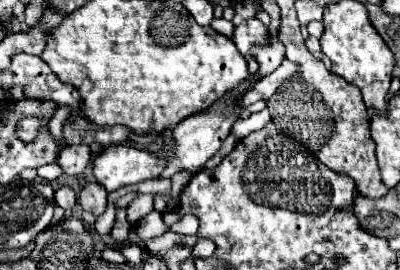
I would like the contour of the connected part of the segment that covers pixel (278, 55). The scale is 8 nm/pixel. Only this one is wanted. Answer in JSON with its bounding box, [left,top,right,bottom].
[252,36,284,76]

